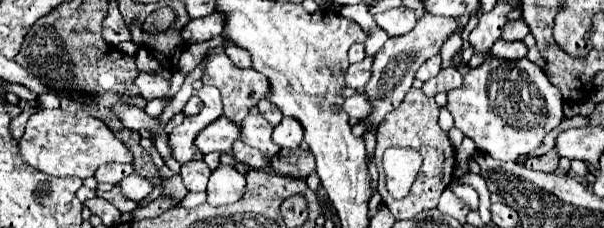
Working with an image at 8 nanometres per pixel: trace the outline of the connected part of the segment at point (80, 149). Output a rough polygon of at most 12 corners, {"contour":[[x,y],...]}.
{"contour":[[41,109],[19,155],[55,175],[91,177],[133,155],[87,111]]}

